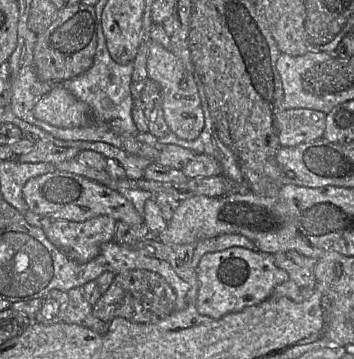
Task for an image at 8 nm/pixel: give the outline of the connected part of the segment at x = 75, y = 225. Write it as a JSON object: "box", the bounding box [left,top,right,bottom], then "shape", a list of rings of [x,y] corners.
{"box":[43,215,116,264],"shape":[[[104,215],[83,222],[52,220],[43,230],[48,240],[70,260],[85,264],[98,256],[104,243],[112,241],[116,223]]]}

